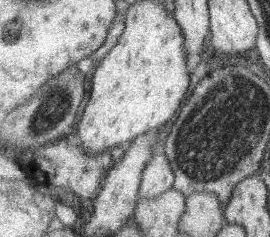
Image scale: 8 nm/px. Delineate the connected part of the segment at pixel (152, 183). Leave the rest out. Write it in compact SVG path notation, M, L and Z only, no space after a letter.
M160 148L160 151L156 153L143 171L143 184L139 193L140 200L158 197L174 187L177 177L164 152L165 148Z

